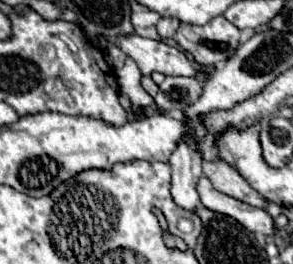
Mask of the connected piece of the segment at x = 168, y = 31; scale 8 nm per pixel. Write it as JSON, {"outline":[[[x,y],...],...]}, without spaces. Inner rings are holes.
{"outline":[[[171,17],[159,19],[159,23],[157,23],[157,33],[159,33],[163,39],[165,39],[165,37],[173,37],[175,31],[177,31],[177,27],[179,27],[179,21],[177,21],[177,19],[171,19]]]}

